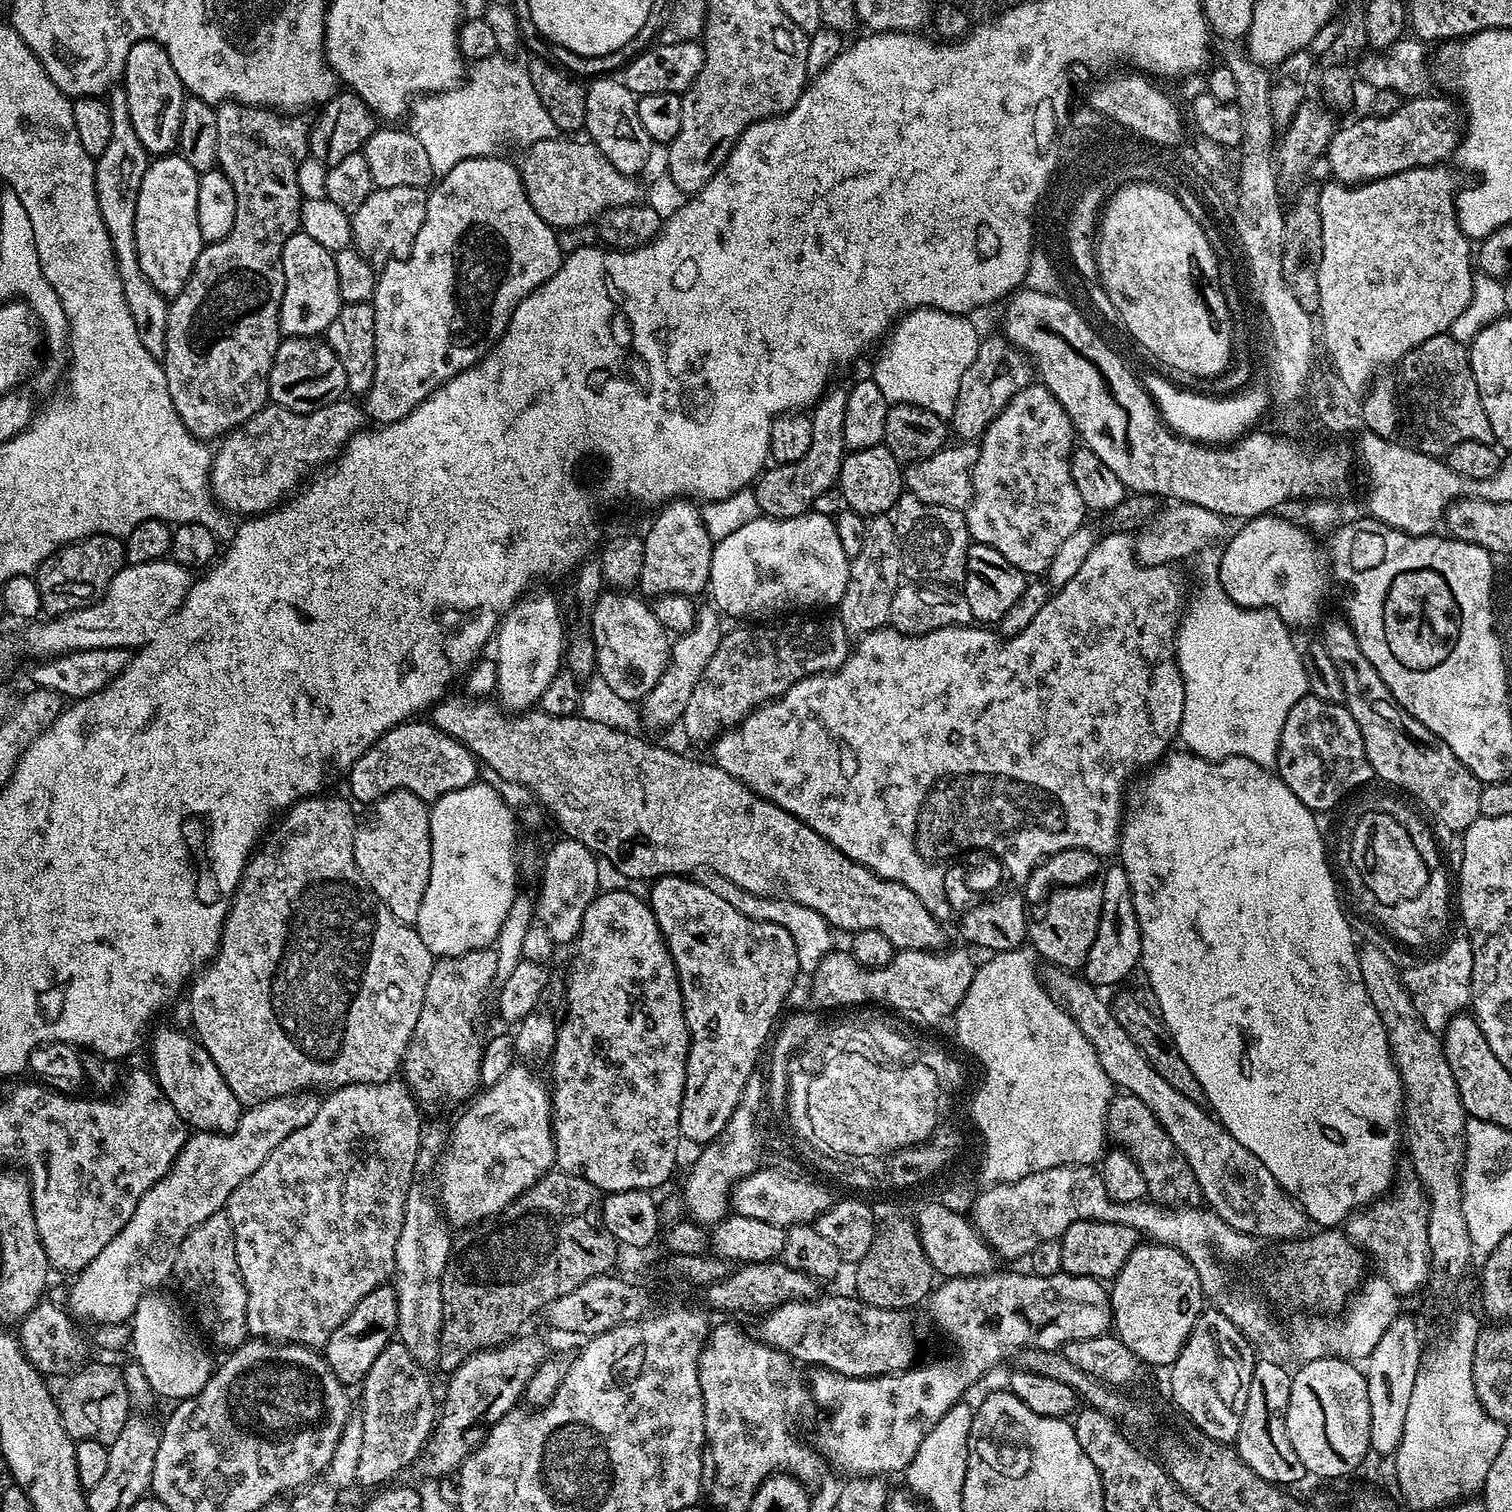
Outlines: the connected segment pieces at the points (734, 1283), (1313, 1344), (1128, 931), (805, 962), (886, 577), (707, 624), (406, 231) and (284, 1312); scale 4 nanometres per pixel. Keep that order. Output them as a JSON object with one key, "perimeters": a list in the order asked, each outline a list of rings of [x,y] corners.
{"perimeters":[[[[783,1262],[770,1264],[744,1264],[729,1271],[726,1278],[707,1285],[703,1289],[708,1304],[716,1312],[760,1312],[767,1314],[779,1304],[791,1300],[810,1300],[817,1295],[817,1281],[811,1276],[796,1272]]],[[[1368,1278],[1363,1281],[1362,1287],[1351,1297],[1350,1303],[1343,1309],[1345,1312],[1341,1320],[1336,1320],[1333,1324],[1324,1322],[1320,1318],[1293,1322],[1292,1332],[1296,1336],[1300,1336],[1301,1357],[1299,1359],[1301,1361],[1320,1360],[1324,1356],[1333,1356],[1339,1360],[1353,1362],[1367,1361],[1374,1346],[1378,1346],[1378,1338],[1382,1338],[1386,1326],[1390,1326],[1390,1322],[1397,1316],[1399,1308],[1396,1307],[1399,1306],[1401,1300],[1387,1280],[1375,1279]]],[[[1116,862],[1113,863],[1113,868],[1105,867],[1102,875],[1102,914],[1098,922],[1098,934],[1094,938],[1094,946],[1090,946],[1090,954],[1084,963],[1082,975],[1089,984],[1105,990],[1111,984],[1122,983],[1132,971],[1137,971],[1140,962],[1140,927],[1126,870]]],[[[705,871],[699,877],[699,882],[702,886],[706,886],[706,890],[718,894],[718,898],[730,902],[730,906],[734,906],[742,914],[746,914],[755,920],[769,920],[786,930],[790,930],[790,938],[794,938],[801,973],[815,973],[816,967],[822,962],[822,958],[833,951],[833,929],[814,910],[810,910],[801,904],[795,904],[794,901],[787,898],[765,898],[755,892],[747,892],[734,882],[730,882],[730,878],[726,878],[717,872]]],[[[869,516],[867,521],[862,550],[848,561],[846,590],[838,605],[838,618],[852,638],[865,636],[888,624],[890,602],[894,602],[894,594],[902,583],[902,558],[893,517]]],[[[707,607],[697,611],[691,630],[679,633],[671,641],[666,670],[662,678],[658,678],[654,690],[647,692],[642,701],[642,724],[645,729],[670,727],[675,720],[677,723],[683,717],[686,706],[690,706],[690,694],[694,694],[694,686],[698,686],[698,678],[702,678],[702,670],[706,670],[706,662],[714,658],[714,650],[718,650],[722,635],[717,609]]],[[[414,186],[376,188],[350,216],[350,244],[373,266],[383,266],[389,260],[411,249],[416,232],[422,230],[426,218],[428,192]]],[[[396,1078],[386,1081],[384,1084],[345,1084],[337,1087],[335,1090],[329,1091],[327,1095],[321,1099],[320,1109],[314,1114],[314,1118],[310,1118],[310,1122],[306,1122],[306,1126],[294,1130],[294,1134],[290,1134],[290,1138],[278,1142],[278,1146],[274,1146],[270,1158],[266,1158],[266,1162],[262,1162],[262,1166],[258,1166],[258,1170],[254,1170],[254,1174],[250,1174],[246,1177],[245,1180],[243,1180],[243,1182],[241,1182],[241,1184],[230,1194],[230,1198],[226,1205],[226,1211],[230,1218],[230,1222],[234,1226],[234,1242],[236,1243],[236,1253],[238,1254],[238,1266],[240,1267],[240,1273],[244,1279],[246,1294],[248,1295],[246,1298],[246,1326],[248,1327],[249,1337],[263,1338],[265,1341],[279,1342],[281,1344],[300,1344],[303,1348],[311,1348],[313,1350],[323,1349],[324,1345],[328,1343],[330,1334],[334,1334],[334,1330],[338,1330],[338,1326],[342,1326],[342,1322],[346,1322],[346,1318],[354,1310],[354,1306],[358,1306],[358,1302],[362,1302],[362,1298],[366,1298],[366,1294],[370,1294],[370,1290],[374,1290],[378,1285],[393,1279],[396,1271],[398,1234],[402,1234],[404,1203],[406,1202],[408,1187],[412,1185],[414,1179],[416,1159],[418,1158],[418,1150],[420,1149],[422,1127],[420,1128],[419,1110],[421,1111],[418,1107],[418,1101],[416,1097],[408,1091],[408,1085]]]]}

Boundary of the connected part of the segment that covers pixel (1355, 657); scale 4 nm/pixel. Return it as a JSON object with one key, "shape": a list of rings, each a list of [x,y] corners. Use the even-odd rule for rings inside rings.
{"shape":[[[1347,619],[1323,621],[1324,629],[1318,632],[1318,639],[1326,646],[1326,654],[1330,654],[1330,662],[1334,662],[1334,667],[1338,670],[1338,678],[1342,678],[1344,687],[1345,708],[1350,710],[1354,722],[1358,722],[1358,730],[1362,734],[1362,742],[1366,746],[1366,758],[1370,758],[1370,766],[1377,777],[1380,776],[1388,784],[1404,788],[1412,796],[1417,796],[1430,811],[1436,820],[1441,820],[1449,827],[1454,834],[1462,834],[1468,827],[1476,821],[1480,815],[1478,798],[1482,787],[1480,780],[1458,762],[1454,750],[1446,746],[1433,732],[1426,730],[1422,722],[1418,722],[1409,712],[1405,712],[1399,704],[1393,700],[1388,693],[1388,687],[1382,682],[1378,670],[1370,666],[1370,658],[1362,654],[1362,650],[1356,641],[1356,635],[1352,627],[1348,625]]]}

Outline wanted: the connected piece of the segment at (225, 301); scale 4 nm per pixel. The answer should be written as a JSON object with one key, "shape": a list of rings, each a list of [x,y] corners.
{"shape":[[[225,102],[216,108],[218,118],[218,158],[216,163],[219,171],[230,178],[230,186],[234,186],[234,198],[236,199],[236,217],[234,218],[234,230],[226,238],[222,238],[213,244],[205,243],[204,249],[198,254],[198,262],[180,293],[171,297],[168,305],[168,317],[166,318],[166,350],[162,367],[166,374],[166,386],[170,390],[170,398],[174,402],[174,410],[182,418],[186,430],[201,442],[212,442],[212,439],[223,438],[229,432],[234,431],[246,422],[250,417],[269,403],[268,375],[270,366],[274,362],[274,354],[278,350],[282,339],[280,331],[280,302],[284,293],[284,271],[280,265],[280,255],[284,249],[286,238],[290,238],[300,227],[300,205],[302,197],[298,184],[298,166],[309,155],[308,133],[309,121],[303,120],[300,114],[281,114],[271,108],[258,108],[254,104],[237,104]]]}

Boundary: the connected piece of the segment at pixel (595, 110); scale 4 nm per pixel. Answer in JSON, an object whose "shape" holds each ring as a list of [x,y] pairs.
{"shape":[[[619,79],[596,80],[587,85],[584,93],[586,98],[586,114],[584,115],[583,131],[588,132],[587,139],[595,144],[596,149],[608,159],[610,166],[622,175],[632,178],[648,164],[654,145],[650,134],[642,126],[638,118],[638,97]]]}

